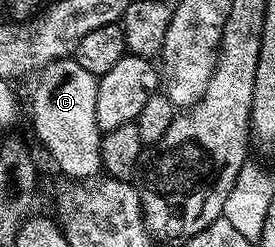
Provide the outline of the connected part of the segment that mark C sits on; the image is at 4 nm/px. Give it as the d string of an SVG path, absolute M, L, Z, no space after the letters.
M73 57L58 59L45 65L38 72L37 78L39 80L35 83L35 92L31 95L31 123L35 126L36 137L43 142L44 149L51 154L52 161L67 174L68 180L94 180L103 171L101 132L97 125L98 78L93 73L89 73L89 69L81 69L81 65Z

